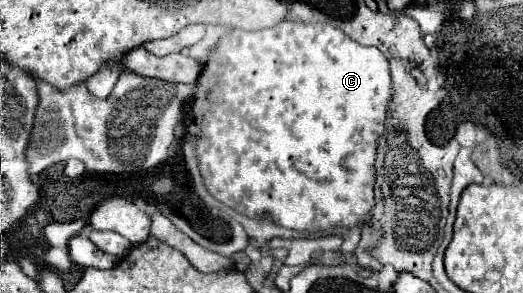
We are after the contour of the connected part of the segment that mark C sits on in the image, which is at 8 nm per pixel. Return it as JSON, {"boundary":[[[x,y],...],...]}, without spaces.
{"boundary":[[[282,20],[272,28],[258,30],[258,32],[246,32],[246,30],[230,30],[224,34],[218,44],[210,50],[206,64],[198,76],[196,92],[192,96],[192,106],[188,112],[188,124],[186,124],[186,138],[192,140],[196,148],[198,158],[198,170],[202,174],[202,180],[208,188],[208,192],[220,200],[222,204],[230,206],[238,214],[244,214],[248,218],[270,218],[274,224],[282,228],[290,228],[296,232],[332,232],[334,228],[354,228],[364,226],[372,220],[374,210],[374,184],[376,184],[376,152],[380,138],[388,132],[386,120],[388,120],[388,104],[392,100],[392,76],[390,76],[390,64],[388,58],[372,48],[362,46],[348,38],[342,30],[330,26],[330,24],[302,24],[292,20]]]}

